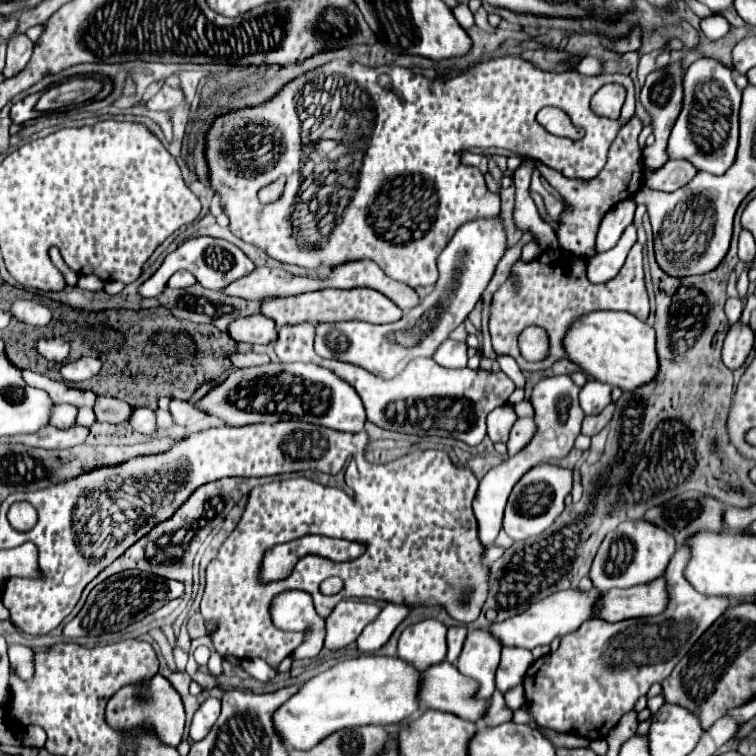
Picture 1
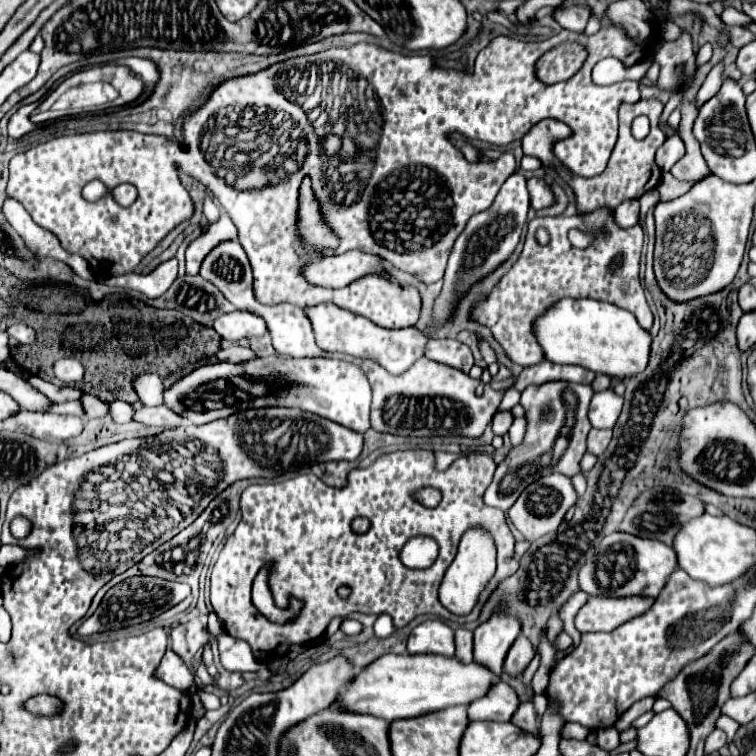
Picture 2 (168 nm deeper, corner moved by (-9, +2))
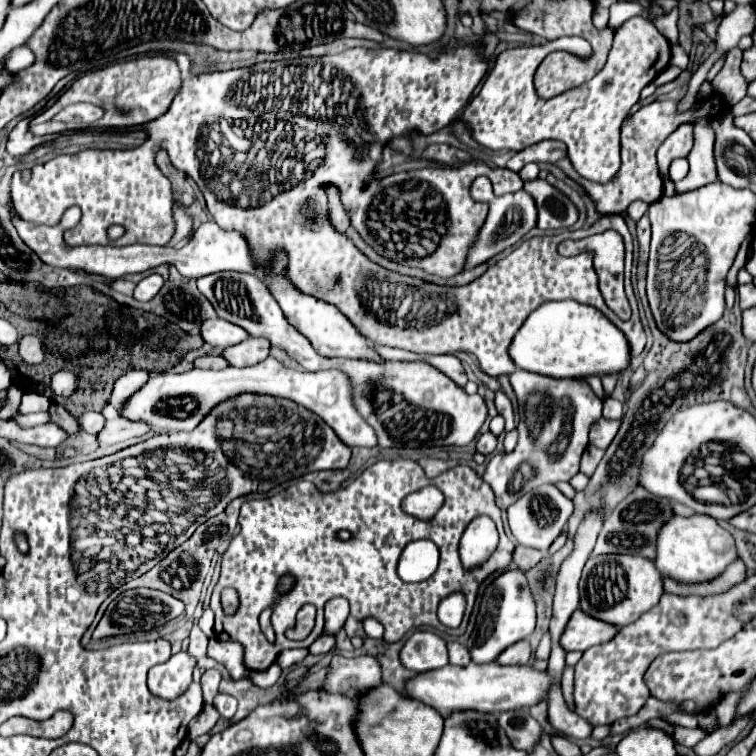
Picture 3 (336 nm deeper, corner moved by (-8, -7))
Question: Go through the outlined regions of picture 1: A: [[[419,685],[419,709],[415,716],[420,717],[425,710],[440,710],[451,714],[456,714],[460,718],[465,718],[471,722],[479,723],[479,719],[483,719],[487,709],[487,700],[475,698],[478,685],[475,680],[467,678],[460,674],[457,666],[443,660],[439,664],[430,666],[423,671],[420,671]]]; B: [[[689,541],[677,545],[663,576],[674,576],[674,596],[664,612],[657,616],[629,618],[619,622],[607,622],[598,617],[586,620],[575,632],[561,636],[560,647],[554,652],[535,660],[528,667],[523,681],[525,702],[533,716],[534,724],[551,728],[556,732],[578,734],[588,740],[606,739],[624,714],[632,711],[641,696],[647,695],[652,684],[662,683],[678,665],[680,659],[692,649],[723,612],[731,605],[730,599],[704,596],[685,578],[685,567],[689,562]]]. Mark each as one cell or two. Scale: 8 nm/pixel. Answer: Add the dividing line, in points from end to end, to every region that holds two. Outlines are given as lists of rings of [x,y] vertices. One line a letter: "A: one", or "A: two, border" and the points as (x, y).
A: one
B: one

